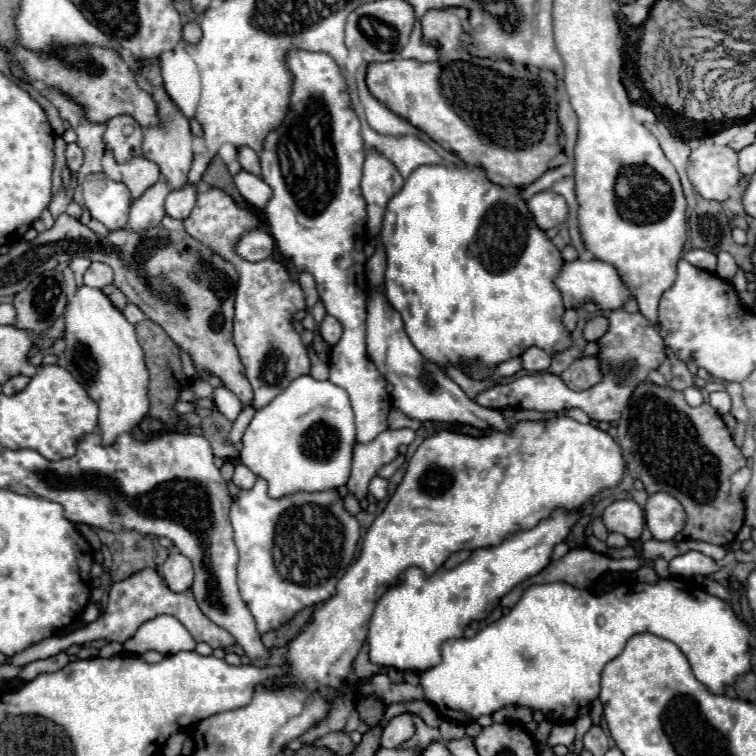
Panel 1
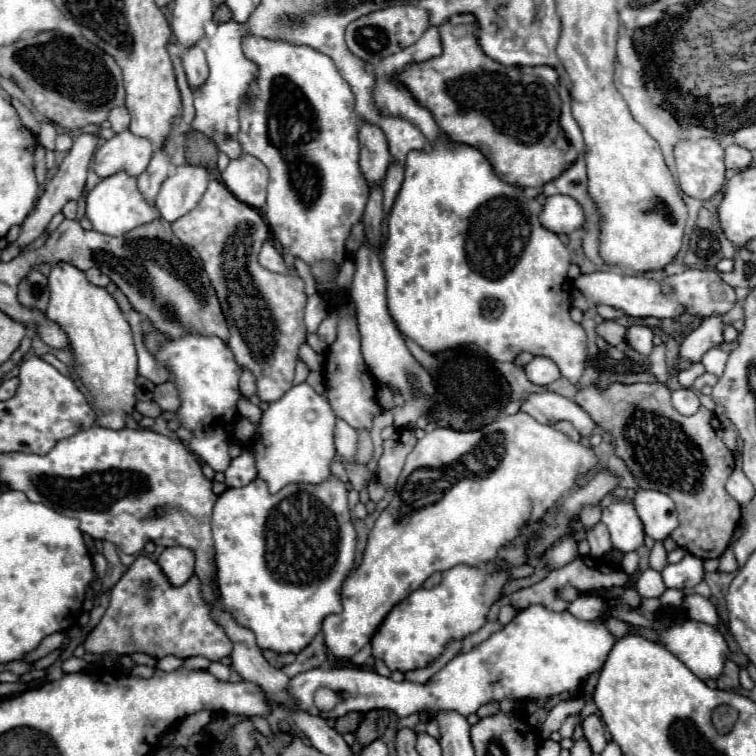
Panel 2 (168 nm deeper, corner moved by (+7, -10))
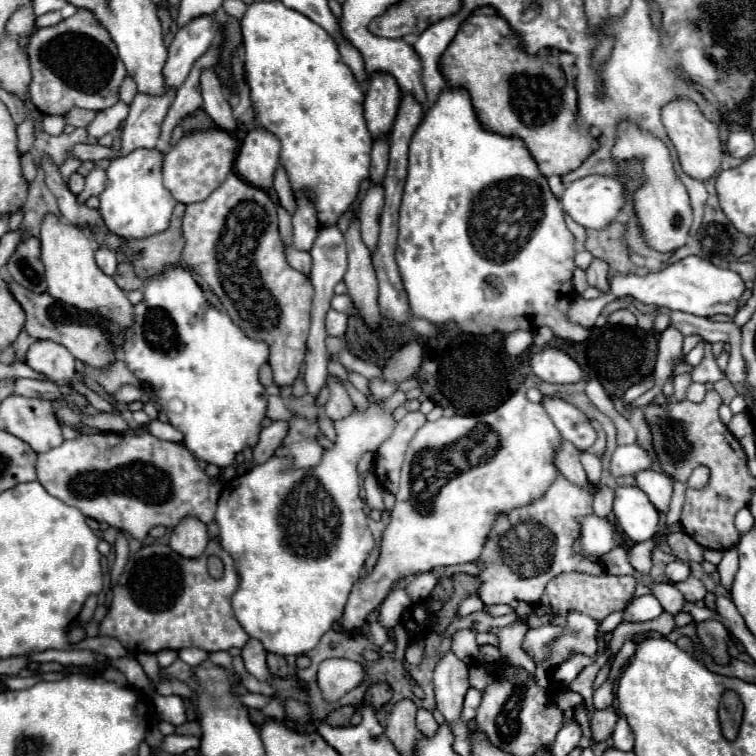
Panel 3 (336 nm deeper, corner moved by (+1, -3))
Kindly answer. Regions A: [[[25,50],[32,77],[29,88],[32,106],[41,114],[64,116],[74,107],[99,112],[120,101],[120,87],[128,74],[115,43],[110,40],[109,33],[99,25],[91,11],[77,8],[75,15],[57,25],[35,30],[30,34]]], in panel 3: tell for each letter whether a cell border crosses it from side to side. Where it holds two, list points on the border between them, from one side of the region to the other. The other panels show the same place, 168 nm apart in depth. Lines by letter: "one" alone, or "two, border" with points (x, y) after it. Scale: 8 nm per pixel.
A: one

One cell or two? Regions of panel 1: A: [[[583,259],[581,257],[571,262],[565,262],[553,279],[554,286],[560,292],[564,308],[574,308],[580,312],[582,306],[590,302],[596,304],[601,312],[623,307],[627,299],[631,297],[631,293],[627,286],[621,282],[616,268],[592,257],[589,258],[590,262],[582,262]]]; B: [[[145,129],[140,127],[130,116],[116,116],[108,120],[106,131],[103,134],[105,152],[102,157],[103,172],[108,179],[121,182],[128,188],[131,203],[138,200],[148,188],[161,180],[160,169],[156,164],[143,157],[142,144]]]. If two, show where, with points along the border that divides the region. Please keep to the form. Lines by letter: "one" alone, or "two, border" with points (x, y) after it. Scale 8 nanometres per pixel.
A: one
B: two, border (105, 151), (108, 150), (118, 163), (126, 162), (139, 156), (142, 157)

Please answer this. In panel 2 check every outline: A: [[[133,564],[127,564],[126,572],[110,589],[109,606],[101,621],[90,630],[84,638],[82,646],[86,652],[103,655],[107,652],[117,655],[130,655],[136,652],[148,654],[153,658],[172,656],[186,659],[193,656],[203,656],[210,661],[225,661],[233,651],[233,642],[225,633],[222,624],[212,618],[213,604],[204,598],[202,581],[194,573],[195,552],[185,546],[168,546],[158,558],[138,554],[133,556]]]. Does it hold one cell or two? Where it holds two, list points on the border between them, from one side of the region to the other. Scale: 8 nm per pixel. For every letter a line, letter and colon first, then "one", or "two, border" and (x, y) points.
A: two, border (156, 559), (155, 561), (164, 575), (174, 585), (180, 585), (194, 573)

